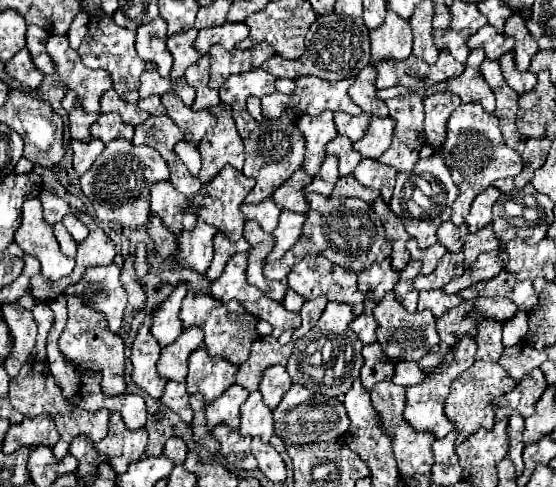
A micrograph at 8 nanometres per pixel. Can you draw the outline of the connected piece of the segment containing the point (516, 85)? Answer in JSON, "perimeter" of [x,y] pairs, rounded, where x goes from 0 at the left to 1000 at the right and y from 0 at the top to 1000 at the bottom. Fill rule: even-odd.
{"perimeter":[[[917,105],[917,109],[906,109],[906,113],[899,117],[899,138],[903,138],[906,162],[914,166],[914,175],[917,175],[932,195],[960,183],[960,175],[964,175],[964,154],[953,150],[953,146],[935,150],[935,146],[928,142],[928,133],[924,133],[924,109],[921,109],[921,105]]]}

